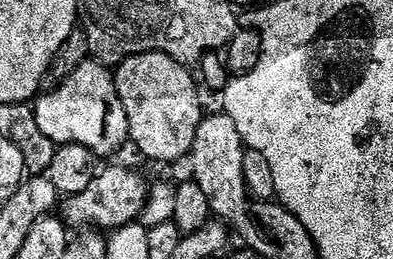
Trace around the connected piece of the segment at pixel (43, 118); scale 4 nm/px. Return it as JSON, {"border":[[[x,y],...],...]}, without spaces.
{"border":[[[88,61],[82,63],[57,89],[40,94],[34,100],[33,108],[36,115],[37,126],[41,133],[56,145],[65,143],[76,143],[85,149],[89,149],[96,157],[103,155],[115,155],[119,151],[119,146],[128,142],[127,118],[125,117],[125,105],[121,105],[121,97],[115,88],[115,76],[102,63]]]}

